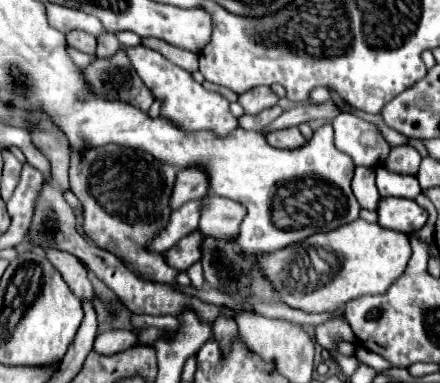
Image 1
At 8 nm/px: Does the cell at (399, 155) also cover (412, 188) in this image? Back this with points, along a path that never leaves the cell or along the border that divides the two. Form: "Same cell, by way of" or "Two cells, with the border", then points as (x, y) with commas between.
Two cells, with the border (384, 163), (388, 167), (388, 170), (393, 170), (394, 172), (399, 172), (405, 175), (417, 175)

